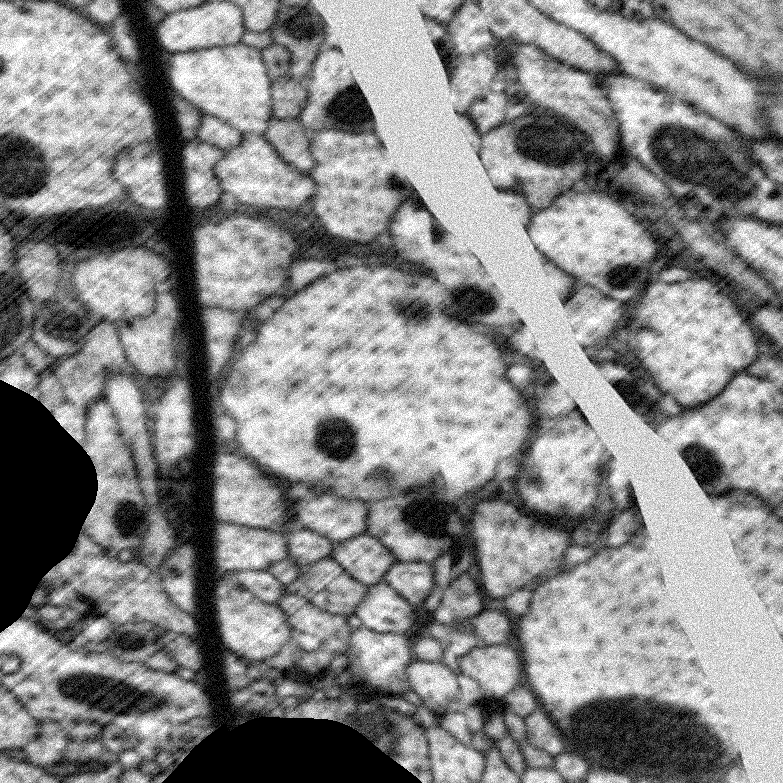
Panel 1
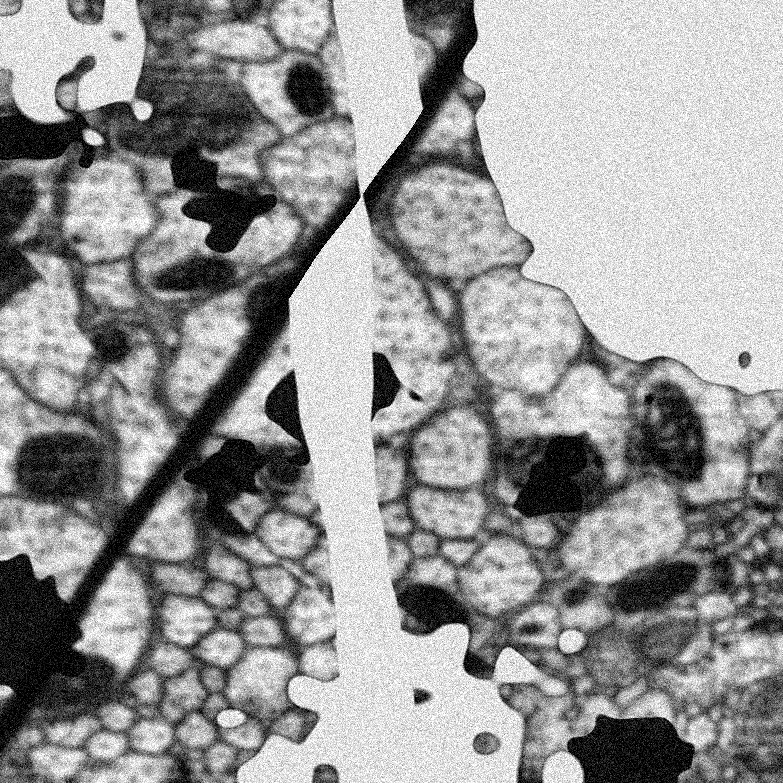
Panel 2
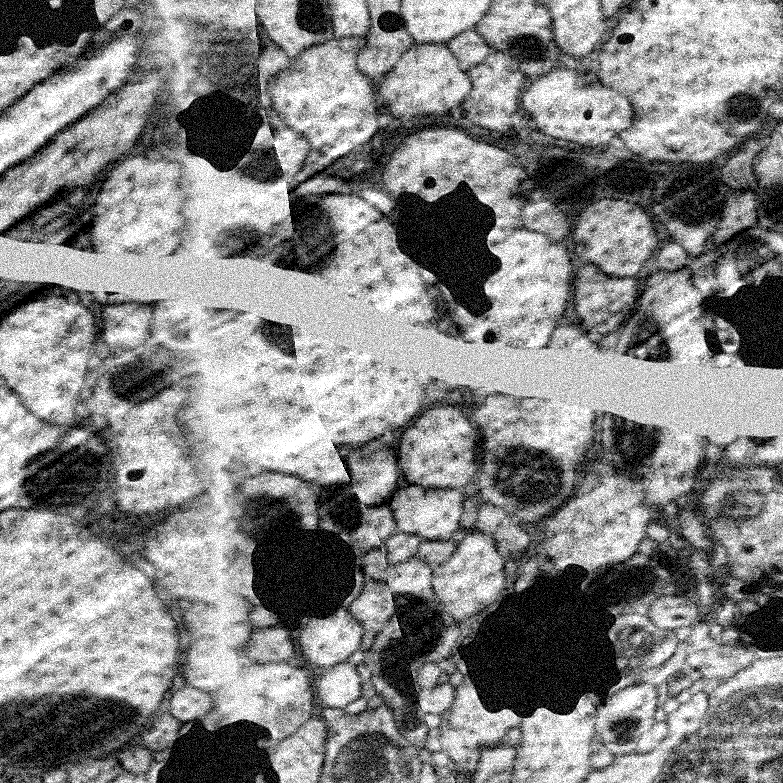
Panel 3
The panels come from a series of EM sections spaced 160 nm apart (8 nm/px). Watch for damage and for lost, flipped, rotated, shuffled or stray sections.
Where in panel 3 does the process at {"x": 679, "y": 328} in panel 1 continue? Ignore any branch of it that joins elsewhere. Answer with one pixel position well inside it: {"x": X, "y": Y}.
{"x": 43, "y": 352}

